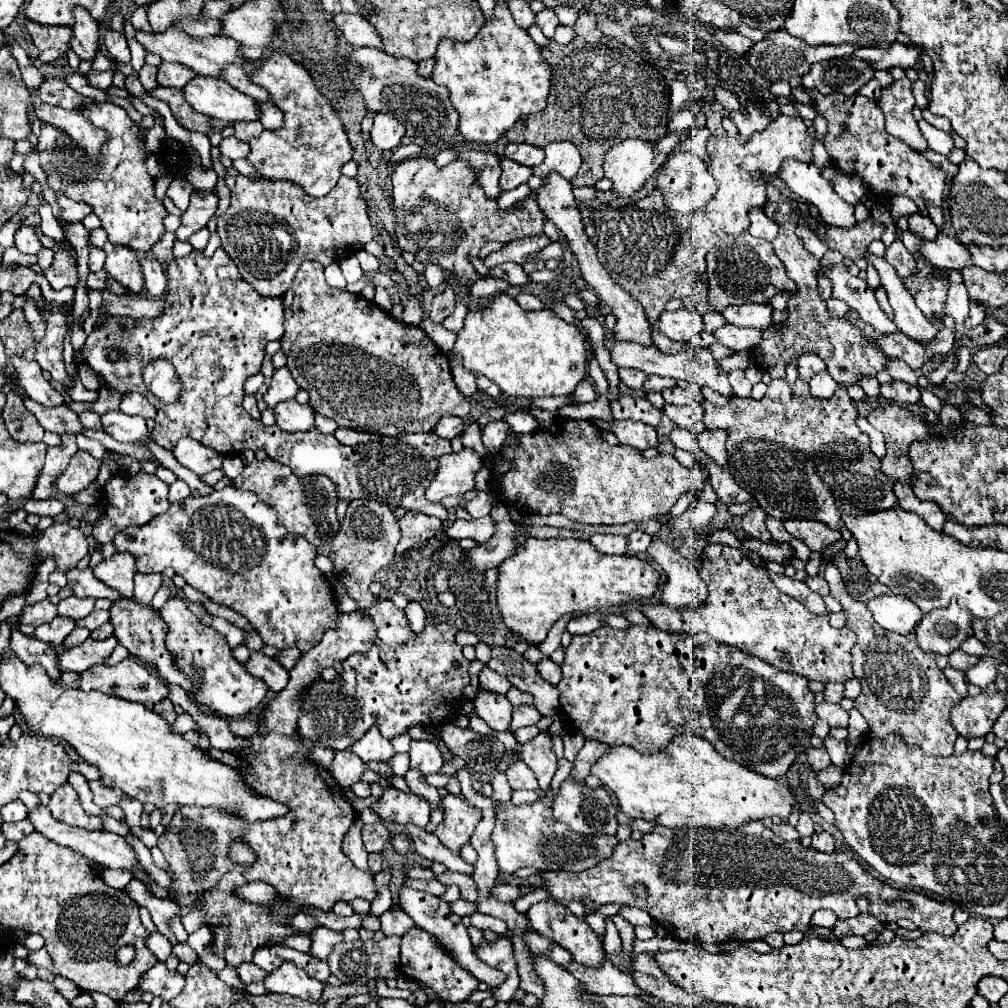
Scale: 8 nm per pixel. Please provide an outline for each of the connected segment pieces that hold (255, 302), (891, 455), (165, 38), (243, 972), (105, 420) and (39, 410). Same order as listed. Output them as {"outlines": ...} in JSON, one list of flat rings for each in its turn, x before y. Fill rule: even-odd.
{"outlines":[[[219,247,213,257,205,257,203,251,193,249,187,257,173,259,169,261,166,268,167,293,165,293,165,309,159,317,155,319,131,319,131,317,119,317,119,315,103,315,103,323,97,323,93,331,89,333,81,355,83,361,115,391,129,393,129,391,139,391,145,395,155,407,157,407,157,417,155,417,155,429,151,431,151,437,155,443,159,443,165,449,175,449,177,441,181,437,193,437,205,447,215,449,221,455,239,455,245,449,259,451,263,449,269,459,283,463,293,469,295,475,327,475,335,485,337,485,337,495,339,499,379,499,381,503,387,503,391,507,407,507,411,511,419,511,425,515,435,515,443,521,445,533,451,539,473,539,479,545,487,543,491,535,495,533,495,521,491,515,483,519,471,519,463,521,457,519,451,527,447,527,447,509,441,503,431,503,425,499,425,489,429,487,435,467,439,463,439,457,445,453,451,453,451,441,449,439,439,439,435,433,411,433,411,435,401,435,401,437,381,437,379,441,347,447,341,445,333,435,323,435,319,429,315,431,305,431,305,433,285,433,279,431,277,425,265,427,263,423,255,423,251,415,243,411,243,383,247,377,259,373,261,361,263,361,263,349,267,341,279,339,283,335,283,303,281,299,271,299,259,295,247,281,241,279,235,263,229,259,229,255],[117,351,117,359,111,359,111,353],[155,359,167,359,173,363,177,379,183,387,183,395,179,397,177,403,163,403,157,399,145,385,143,381,143,367]],[[885,403,885,405,875,405,875,409,867,415,867,421,877,427,883,435,885,435,885,443,887,443,887,455,881,459,881,471,893,479,893,481,899,481,899,483,905,483,905,485,913,485,913,481,917,479,915,477,915,469,911,465,911,459,909,459,909,447,911,443,915,441,925,441,931,437,929,433,929,423,913,413,911,409,907,407,901,407,897,403]],[[167,29,163,33,145,33,145,31,135,31,135,39,145,47,147,53,155,53,159,55,163,61,175,61,175,63,183,63,187,67,191,67,197,75,211,75,211,77,219,77,219,71,223,69,225,63,237,63,243,65,247,59,243,59,243,55,239,53,239,45,233,39,227,37,207,37,207,39,199,39,199,37,191,37,179,29]],[[241,963,237,965,237,973,243,981,251,983,251,981,261,981,263,975,267,975,263,969,259,969,255,963]],[[107,411,101,415,103,431,121,443,141,443,149,437,143,417,129,417,121,411]],[[25,399,25,407,35,415,35,419,45,431,61,435,61,433,69,433,77,429,77,415,67,405,43,407,41,403]]]}

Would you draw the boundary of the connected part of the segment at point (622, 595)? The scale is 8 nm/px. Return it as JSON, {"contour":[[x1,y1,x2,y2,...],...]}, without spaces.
{"contour":[[529,537,523,545,517,547,519,551,505,559,499,565,497,575,497,607,501,611,503,623,525,639,529,645,539,645,551,625,565,613,593,613,599,609,609,609,619,603,627,603,633,599,647,599,657,591,659,573,639,557,627,555,603,555,595,551,589,541,579,539,535,539]]}

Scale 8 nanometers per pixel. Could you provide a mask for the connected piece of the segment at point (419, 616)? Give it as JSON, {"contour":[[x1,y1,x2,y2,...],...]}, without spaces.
{"contour":[[411,601,407,607,405,607,405,617,409,621,409,627,415,631,415,633,421,633,427,625,427,615,423,611,423,607,415,601]]}

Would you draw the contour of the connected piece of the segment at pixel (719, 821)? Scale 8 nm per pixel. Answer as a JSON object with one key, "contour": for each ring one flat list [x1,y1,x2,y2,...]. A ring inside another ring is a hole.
{"contour":[[693,733,675,735,673,741,665,749,661,749,661,753,641,753,631,745,611,745,607,753,603,753,603,757,593,763,591,775,599,777,601,783,617,795,619,807,627,817,643,817,647,821,657,821,665,827,693,825,719,829,739,827,751,819,761,821,765,817,779,817,785,821,795,805,795,799,785,779,769,779,747,767,741,767,739,763,721,757,707,739]]}

